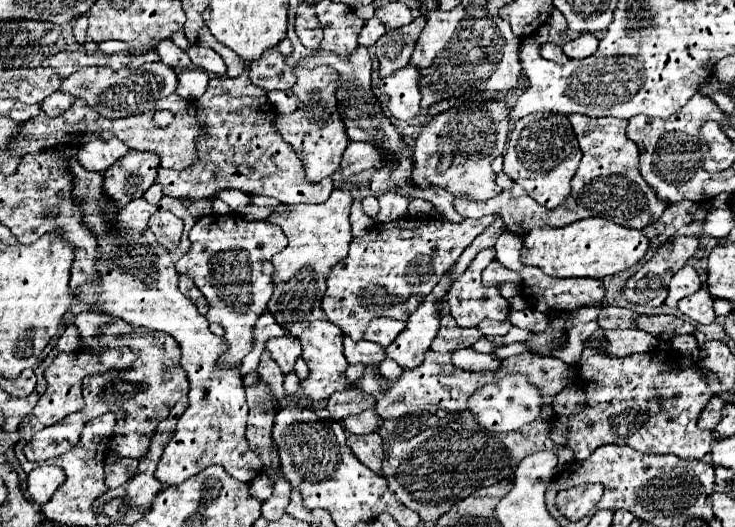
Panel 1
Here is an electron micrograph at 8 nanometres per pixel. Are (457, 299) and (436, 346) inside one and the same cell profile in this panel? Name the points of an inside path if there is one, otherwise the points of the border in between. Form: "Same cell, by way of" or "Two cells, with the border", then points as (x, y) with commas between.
Two cells, with the border (450, 314), (452, 317), (454, 317), (456, 323), (458, 323), (460, 327), (477, 328)

